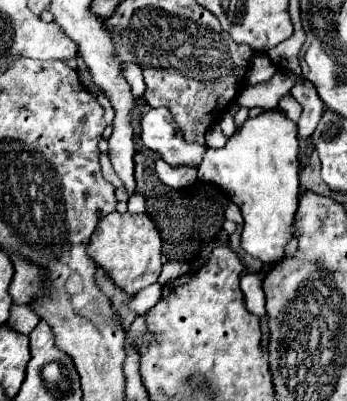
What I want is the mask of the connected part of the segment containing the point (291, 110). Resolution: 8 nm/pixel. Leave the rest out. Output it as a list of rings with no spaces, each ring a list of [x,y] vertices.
[[[287,93],[287,95],[279,101],[279,109],[281,109],[289,119],[293,119],[293,121],[297,121],[299,115],[301,115],[301,105],[291,97],[291,93]]]

